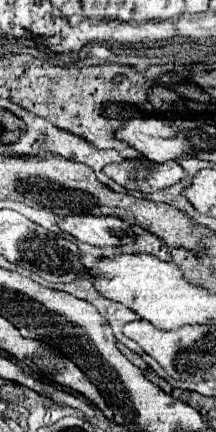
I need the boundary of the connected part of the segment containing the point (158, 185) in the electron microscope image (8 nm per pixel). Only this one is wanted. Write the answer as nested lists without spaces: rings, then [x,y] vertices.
[[[137,158],[107,164],[105,174],[127,190],[153,194],[177,184],[185,176],[185,170],[179,166],[179,162],[157,164],[147,158]]]

